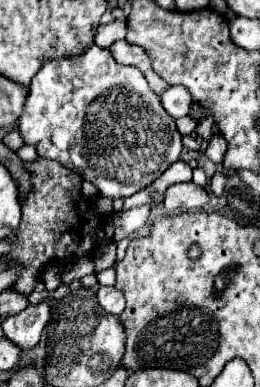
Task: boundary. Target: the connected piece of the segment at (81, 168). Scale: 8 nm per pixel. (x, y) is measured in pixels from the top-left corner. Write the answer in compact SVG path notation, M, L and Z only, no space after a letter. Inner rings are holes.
M88 46L76 58L56 58L46 62L30 84L22 116L18 120L20 134L26 144L34 146L42 158L50 158L74 170L82 180L96 186L100 198L128 198L150 186L170 164L180 158L182 136L174 118L162 108L160 98L150 90L144 74L134 66L118 64L108 48Z

